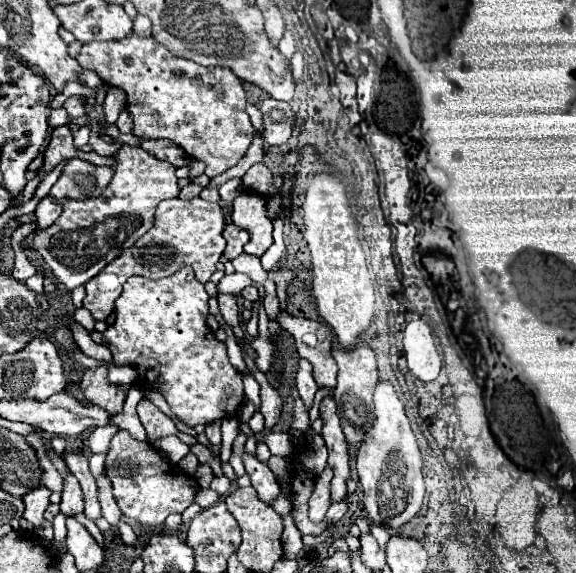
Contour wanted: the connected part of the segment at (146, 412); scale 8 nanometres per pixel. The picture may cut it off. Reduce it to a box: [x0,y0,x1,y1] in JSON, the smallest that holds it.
[137,397,177,443]

